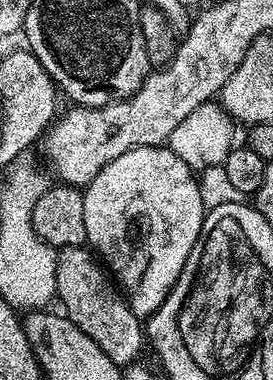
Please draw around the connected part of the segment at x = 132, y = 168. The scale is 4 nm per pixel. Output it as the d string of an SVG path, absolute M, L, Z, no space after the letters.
M166 145L134 146L129 152L117 156L117 160L105 164L105 168L101 168L101 172L97 172L94 180L82 191L82 196L90 249L109 267L132 312L141 320L150 318L157 308L161 308L173 284L177 284L185 260L189 260L189 252L193 252L193 244L197 244L203 227L205 207L196 171Z

